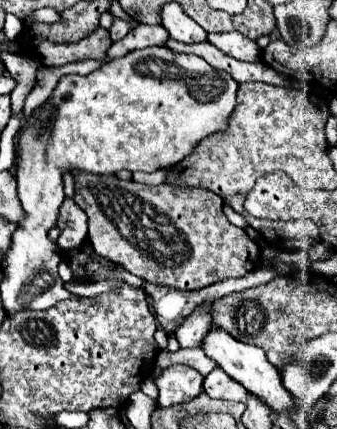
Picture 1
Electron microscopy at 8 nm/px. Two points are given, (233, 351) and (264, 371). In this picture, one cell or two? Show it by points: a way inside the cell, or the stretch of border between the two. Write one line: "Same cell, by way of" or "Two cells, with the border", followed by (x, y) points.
Same cell, by way of (249, 361)

